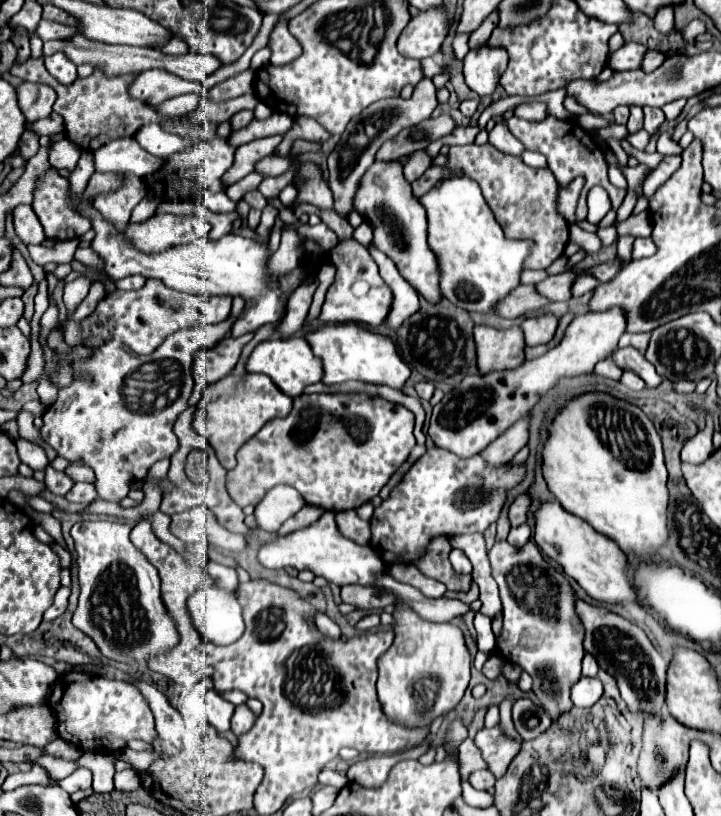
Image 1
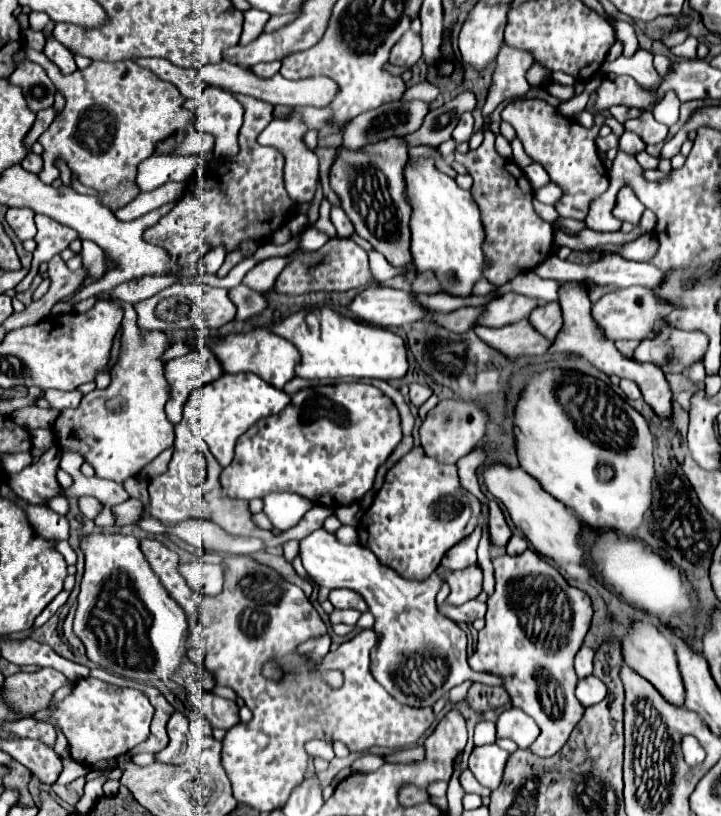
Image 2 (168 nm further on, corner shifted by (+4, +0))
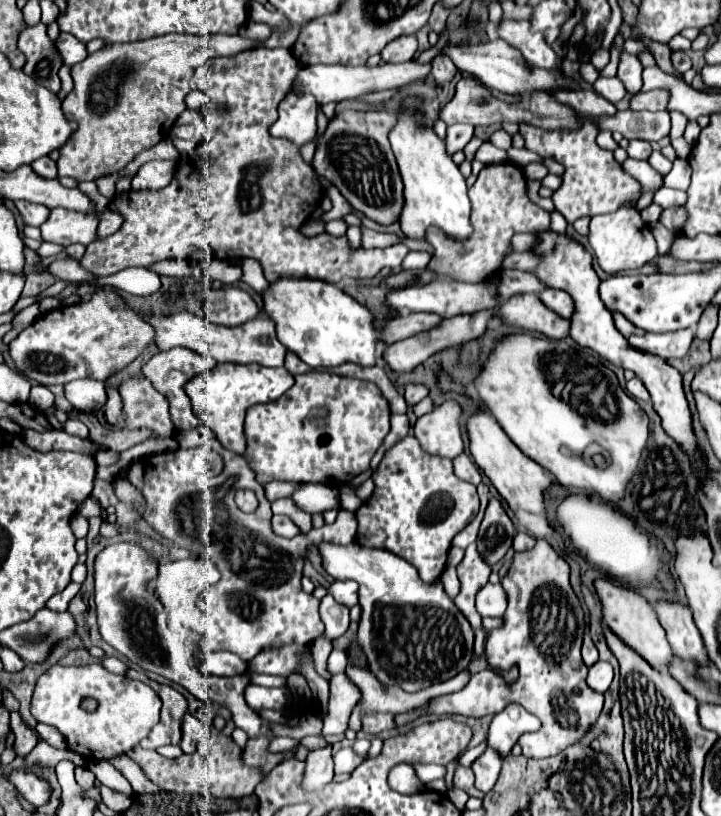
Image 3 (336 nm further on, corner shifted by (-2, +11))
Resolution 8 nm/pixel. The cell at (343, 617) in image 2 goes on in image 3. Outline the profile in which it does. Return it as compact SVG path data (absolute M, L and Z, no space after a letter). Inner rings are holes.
M326 595L322 601L320 601L320 617L326 625L326 637L330 639L336 639L340 635L346 633L348 625L350 625L350 609L336 603L330 595Z

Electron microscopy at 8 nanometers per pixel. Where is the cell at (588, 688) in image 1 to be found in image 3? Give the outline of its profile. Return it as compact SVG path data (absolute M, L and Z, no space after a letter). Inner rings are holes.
M598 661L596 665L590 667L586 683L588 683L590 689L594 689L594 691L598 691L598 693L604 693L604 691L608 691L612 679L614 679L614 669L612 669L612 665L606 663L606 661Z

